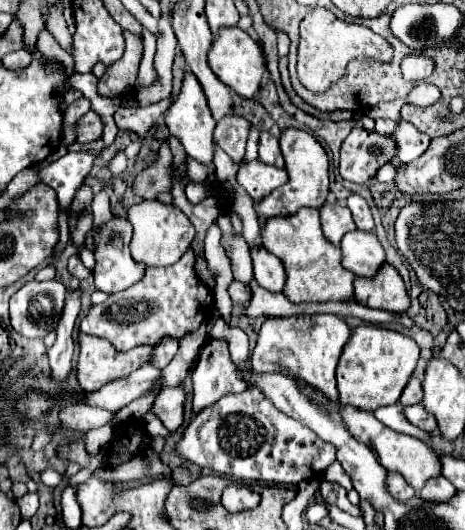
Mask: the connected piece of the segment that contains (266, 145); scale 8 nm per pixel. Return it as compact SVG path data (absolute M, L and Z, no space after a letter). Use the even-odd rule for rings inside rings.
M260 132L258 154L260 154L260 160L264 164L272 164L276 168L284 168L284 160L282 160L282 154L280 154L278 140L270 132Z

